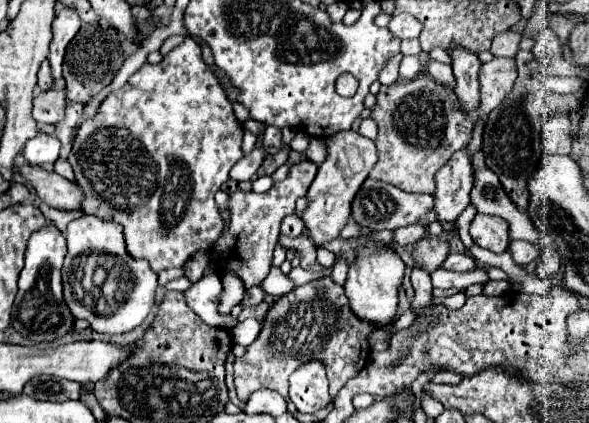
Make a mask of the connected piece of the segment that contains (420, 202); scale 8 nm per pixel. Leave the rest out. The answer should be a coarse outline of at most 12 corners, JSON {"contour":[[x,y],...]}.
{"contour":[[367,179],[353,219],[373,231],[419,223],[431,193]]}

